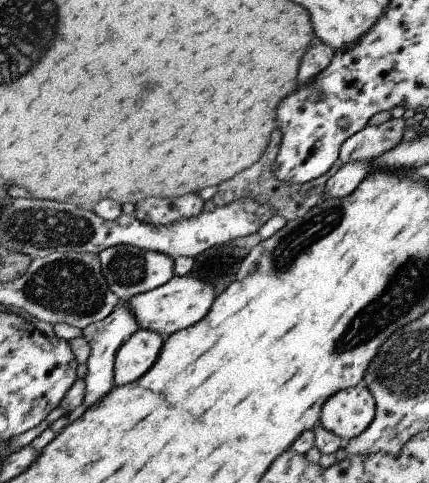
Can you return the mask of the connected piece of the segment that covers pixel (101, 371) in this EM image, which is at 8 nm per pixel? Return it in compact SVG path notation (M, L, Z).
M120 299L113 307L113 310L103 319L96 323L91 323L81 329L81 337L88 343L90 353L86 359L87 372L84 377L85 394L82 399L82 405L86 409L92 407L101 397L104 397L109 389L114 385L113 380L113 363L116 350L127 340L133 332L138 329L137 321L134 314L128 307L128 302Z

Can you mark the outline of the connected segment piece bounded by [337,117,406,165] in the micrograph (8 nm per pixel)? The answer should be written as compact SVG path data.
M391 117L379 125L365 125L341 144L337 160L344 165L355 161L370 161L383 155L401 140L406 126L403 121L401 117Z

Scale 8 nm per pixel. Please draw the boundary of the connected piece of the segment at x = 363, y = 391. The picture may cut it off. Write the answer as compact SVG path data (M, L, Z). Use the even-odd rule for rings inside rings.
M365 384L347 387L321 405L318 426L348 441L361 434L374 419L374 400Z

